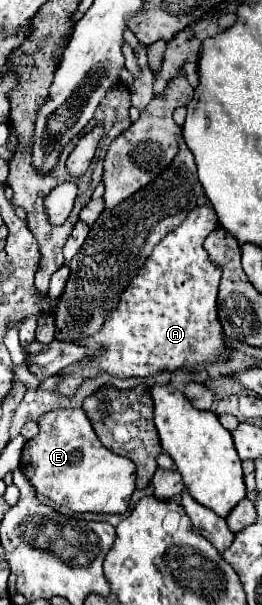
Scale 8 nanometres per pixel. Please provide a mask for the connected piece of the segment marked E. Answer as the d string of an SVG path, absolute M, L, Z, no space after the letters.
M56 409L46 413L40 419L40 433L24 445L20 469L36 487L36 493L76 513L126 513L136 489L134 463L100 443L82 409Z

